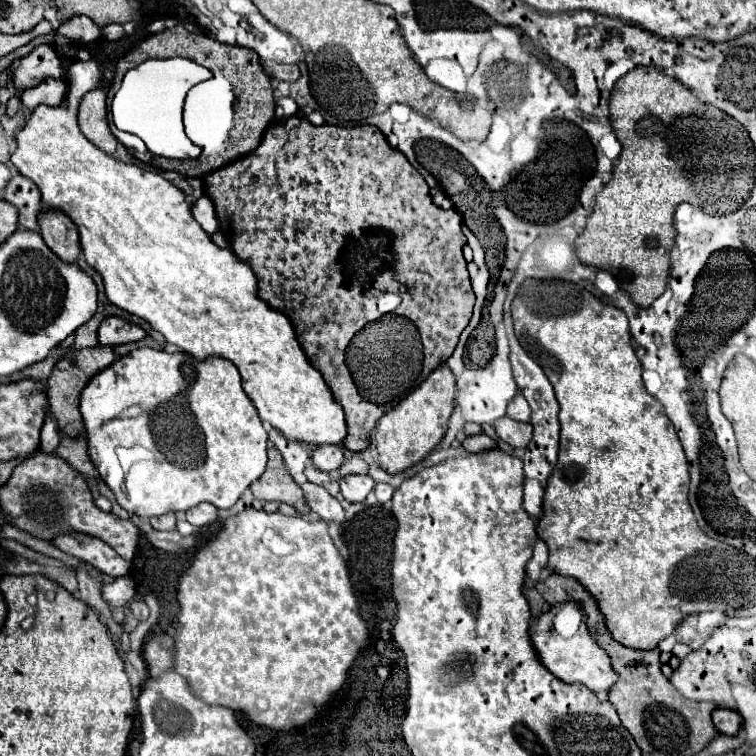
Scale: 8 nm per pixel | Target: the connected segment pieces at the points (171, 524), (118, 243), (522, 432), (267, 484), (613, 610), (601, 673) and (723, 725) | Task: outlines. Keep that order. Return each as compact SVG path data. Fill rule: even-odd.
M166 513L162 517L150 517L150 525L158 531L172 531L172 529L176 529L176 515Z
M76 61L66 71L66 83L66 105L36 107L28 123L18 131L18 147L12 155L12 163L24 177L38 185L44 207L62 209L76 223L86 263L102 275L110 303L148 321L166 337L168 343L198 357L200 361L210 355L230 359L238 367L242 387L260 419L272 423L272 427L282 431L288 439L312 445L342 443L348 435L344 409L338 401L334 401L324 377L308 363L290 319L258 297L258 279L252 267L240 261L230 249L214 245L210 235L202 231L200 223L194 219L192 205L186 201L184 191L180 191L174 183L138 165L116 161L90 143L78 129L78 101L86 91L100 87L100 67L94 61Z
M510 417L498 419L494 429L496 429L496 435L502 441L510 443L516 449L524 449L532 439L532 425L530 423L518 423L518 421L510 419Z
M274 447L268 451L268 469L262 473L262 477L258 477L250 485L250 489L256 499L284 501L284 503L296 507L302 515L306 515L310 511L300 485L290 477L290 473L282 461L282 455Z
M526 279L514 301L512 301L512 319L514 329L520 345L538 361L538 365L544 369L546 377L550 379L556 399L560 403L560 453L558 463L548 479L546 495L544 495L544 515L538 521L538 537L542 537L550 549L550 561L548 567L552 567L556 573L568 575L578 579L586 589L598 599L598 607L606 617L606 627L610 629L612 637L632 649L656 649L658 643L668 637L678 623L692 615L706 611L706 599L698 597L698 575L700 575L700 557L710 557L714 549L714 539L708 537L696 523L696 517L692 513L692 507L688 503L688 489L690 489L690 475L688 475L688 461L682 451L680 439L670 423L670 419L664 415L664 407L656 397L650 397L644 383L642 383L642 365L634 353L632 347L632 335L628 327L628 319L622 309L616 309L612 305L602 303L586 289L568 283L568 281L542 281L542 279Z
M552 607L550 611L542 613L530 627L530 641L536 649L538 659L554 677L558 677L564 683L582 683L594 693L608 693L610 687L618 681L618 673L614 671L608 653L590 637L588 627L584 623L574 637L570 637L570 639L560 637L552 627L552 619L554 619L556 611L558 611L558 607Z
M716 709L712 713L712 721L718 727L718 731L724 735L738 735L742 727L742 717L730 709Z

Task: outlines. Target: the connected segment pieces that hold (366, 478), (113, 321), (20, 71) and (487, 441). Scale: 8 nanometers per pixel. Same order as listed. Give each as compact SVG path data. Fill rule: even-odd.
M346 475L346 477L340 477L338 481L340 481L340 493L350 503L364 501L374 487L374 481L370 475Z
M106 317L98 329L98 341L106 347L116 347L146 337L146 331L134 323L128 323L120 317Z
M38 45L32 53L18 61L12 83L16 89L24 91L28 87L36 87L46 77L64 77L64 71L56 49L52 49L52 45Z
M482 433L482 435L474 435L474 437L466 437L466 441L462 443L462 447L464 447L468 453L484 453L484 451L496 449L496 441Z

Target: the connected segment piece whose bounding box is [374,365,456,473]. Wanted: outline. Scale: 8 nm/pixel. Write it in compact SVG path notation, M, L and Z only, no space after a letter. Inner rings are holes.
M440 365L430 373L430 377L414 389L410 395L406 395L392 411L388 411L376 425L376 435L374 435L374 445L378 449L378 459L380 465L388 473L398 473L414 463L422 461L444 437L448 419L452 413L452 403L454 403L454 393L456 393L456 379L452 371L446 365Z

